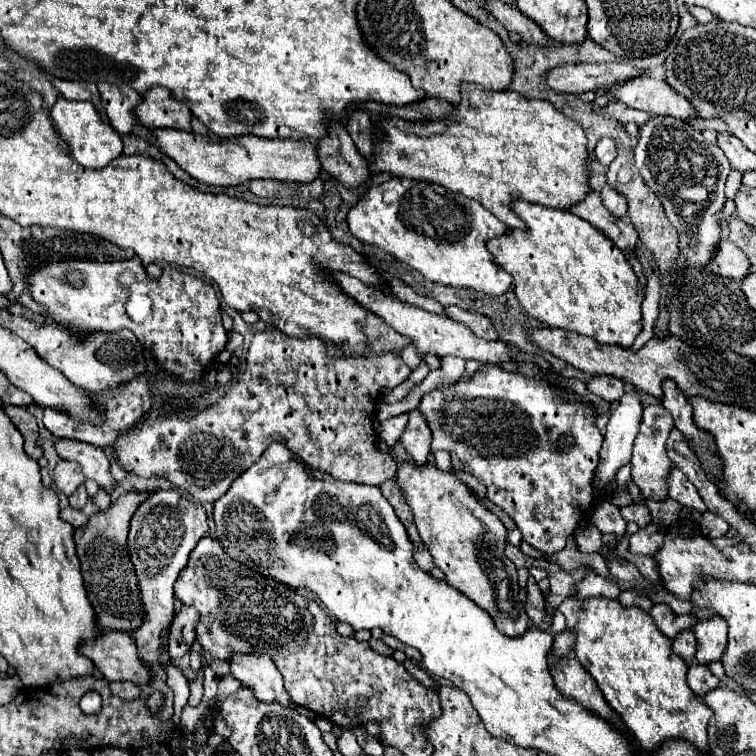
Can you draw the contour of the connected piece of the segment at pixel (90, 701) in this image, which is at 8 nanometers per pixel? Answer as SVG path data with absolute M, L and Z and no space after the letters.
M95 691L83 695L83 711L85 713L97 713L99 707L101 707L101 697Z

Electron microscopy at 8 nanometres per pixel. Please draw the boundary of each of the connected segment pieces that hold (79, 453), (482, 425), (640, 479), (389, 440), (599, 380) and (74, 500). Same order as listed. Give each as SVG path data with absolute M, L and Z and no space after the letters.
M71 439L55 441L55 449L61 459L75 461L81 465L83 475L87 479L93 479L101 489L111 493L117 485L109 471L109 459L101 447L89 447L87 443L73 443Z
M481 365L481 369L475 375L463 377L461 381L457 381L451 387L441 387L437 391L427 393L421 403L419 409L423 413L423 417L427 419L431 431L433 431L433 441L431 441L431 451L437 449L445 449L445 451L455 451L457 457L463 461L465 471L479 477L485 485L487 485L487 499L491 503L495 503L497 507L501 507L513 521L515 525L521 529L523 533L523 541L527 541L529 545L533 545L535 549L539 549L541 553L557 553L565 547L567 539L575 533L579 521L588 520L583 519L592 513L594 509L595 496L597 495L597 487L595 487L595 469L599 463L599 449L603 443L603 435L595 425L593 415L589 413L589 407L585 407L583 403L573 403L569 401L561 391L557 391L555 387L549 387L545 381L539 379L529 379L523 377L519 373L507 373L503 369L499 369L497 365Z
M647 405L643 409L643 419L639 425L639 435L635 437L633 443L633 457L631 457L631 477L641 489L643 499L651 499L651 501L667 499L669 493L667 479L671 469L675 469L675 463L667 457L667 449L665 449L665 441L671 429L673 429L673 417L669 415L669 411L665 411L663 405Z
M397 415L397 417L391 417L387 421L381 421L381 425L377 429L379 439L387 447L393 447L397 443L397 437L401 437L401 433L405 431L405 423L407 423L407 415Z
M597 375L587 383L587 389L599 397L603 397L609 403L615 403L621 399L623 391L623 381L615 379L615 377L607 377L607 375Z
M81 485L73 495L69 495L69 503L73 509L81 509L87 503L87 493L85 493L85 485Z

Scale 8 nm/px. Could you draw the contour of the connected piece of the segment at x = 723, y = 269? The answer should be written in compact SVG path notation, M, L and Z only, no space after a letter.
M729 239L721 241L721 247L717 249L717 259L713 259L713 263L709 263L709 271L729 277L737 283L749 275L749 267L751 267L751 263L745 257L745 253Z

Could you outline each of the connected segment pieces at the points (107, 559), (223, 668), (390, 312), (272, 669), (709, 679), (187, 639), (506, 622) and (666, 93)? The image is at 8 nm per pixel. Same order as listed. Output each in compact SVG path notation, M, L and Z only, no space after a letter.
M125 493L103 513L95 513L85 529L75 529L77 557L81 561L81 573L87 589L87 597L95 611L95 621L105 631L133 631L141 621L137 575L127 555L129 519L137 507L147 499L147 493Z
M203 657L203 659L205 659L205 663L207 663L207 667L211 667L211 671L213 671L217 677L229 673L230 664L227 661L219 661L213 659L213 657Z
M337 273L335 279L339 281L341 289L345 289L347 295L351 295L353 299L361 301L361 305L369 311L373 311L375 315L379 315L389 327L393 327L397 333L413 339L411 345L405 347L405 351L401 353L403 361L407 363L409 369L415 369L419 363L421 363L421 355L425 353L435 353L435 355L457 355L457 357L463 357L463 359L477 359L481 363L501 363L501 361L513 361L511 359L511 347L503 341L485 341L485 339L475 339L475 335L463 327L463 323L457 323L453 319L447 319L443 315L433 315L433 313L427 313L423 309L417 309L417 307L411 307L403 301L399 301L397 297L393 295L385 295L381 293L379 289L371 289L367 287L365 283L361 283L359 279L353 279L353 277L347 277L347 275L341 275Z
M233 655L231 675L263 703L279 703L289 709L297 707L285 691L275 663L265 659L265 655Z
M691 663L687 673L687 683L693 689L693 693L697 693L699 697L705 697L707 691L721 685L721 681L709 671L709 667L699 667L697 663Z
M181 607L181 611L175 613L169 631L169 655L173 659L181 659L187 653L187 649L191 649L195 641L193 635L195 623L197 623L197 611L193 607Z
M403 461L397 467L395 483L413 511L413 521L423 543L429 547L435 567L445 573L447 583L485 609L501 633L509 637L525 633L529 629L529 617L517 599L517 569L505 557L507 529L501 519L481 505L475 493L455 473L441 471L433 463L417 465Z
M647 75L645 79L633 79L633 83L627 83L627 87L613 87L613 91L597 91L597 93L599 95L613 93L627 107L641 109L653 115L669 115L683 121L699 117L689 99L671 89L663 79Z

